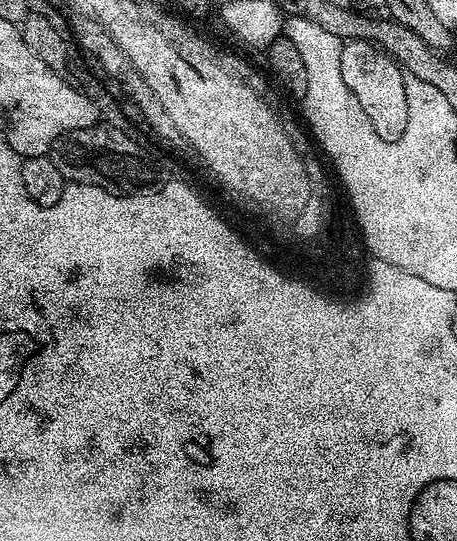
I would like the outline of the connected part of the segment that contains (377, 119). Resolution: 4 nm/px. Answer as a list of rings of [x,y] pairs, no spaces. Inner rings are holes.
[[[367,40],[345,41],[338,61],[344,86],[352,90],[356,102],[360,102],[360,110],[368,114],[372,130],[376,130],[380,138],[388,141],[400,139],[411,116],[411,102],[404,90],[406,76],[398,67],[397,61],[386,55],[381,48],[369,44]]]

